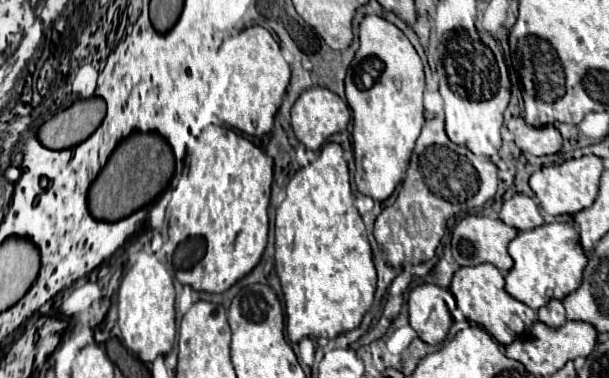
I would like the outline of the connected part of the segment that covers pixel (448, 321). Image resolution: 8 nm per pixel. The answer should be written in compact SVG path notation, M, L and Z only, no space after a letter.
M424 283L410 291L410 325L418 333L418 337L428 345L438 345L446 339L448 329L452 325L452 315L448 309L456 309L456 300L448 289Z

